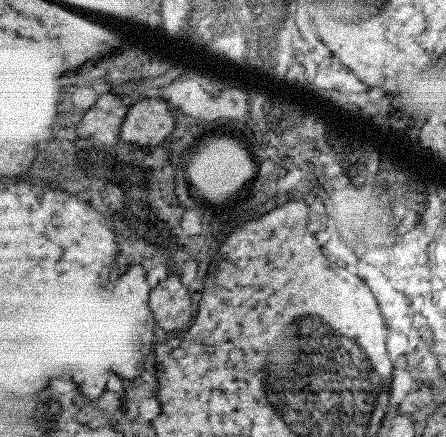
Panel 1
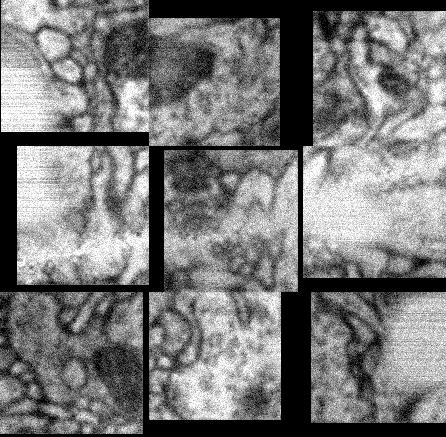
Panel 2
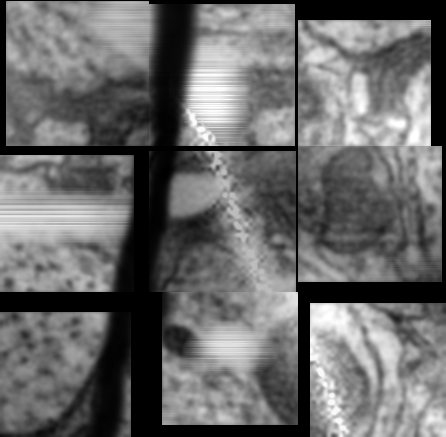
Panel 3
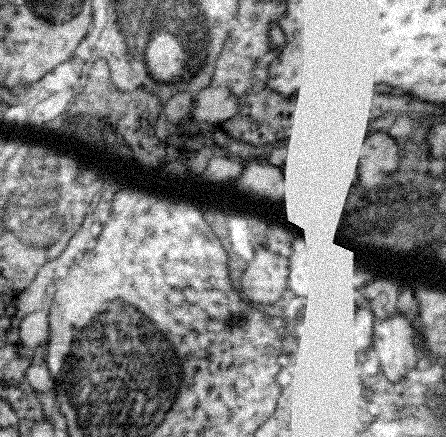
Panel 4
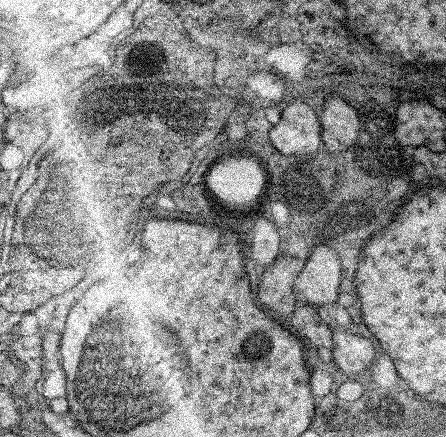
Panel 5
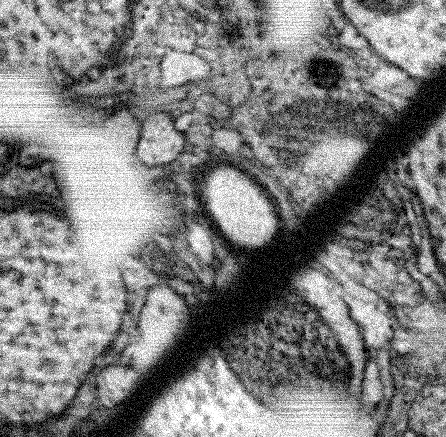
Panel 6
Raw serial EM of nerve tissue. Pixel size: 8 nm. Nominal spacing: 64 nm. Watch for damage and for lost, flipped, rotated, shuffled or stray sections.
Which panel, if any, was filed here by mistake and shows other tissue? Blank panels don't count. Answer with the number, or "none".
2

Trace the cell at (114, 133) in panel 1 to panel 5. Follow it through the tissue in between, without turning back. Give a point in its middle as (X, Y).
(339, 122)

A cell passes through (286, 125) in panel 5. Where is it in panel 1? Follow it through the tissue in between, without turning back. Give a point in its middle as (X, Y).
(146, 123)

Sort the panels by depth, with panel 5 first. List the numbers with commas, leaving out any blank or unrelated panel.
5, 6, 3, 4, 1

